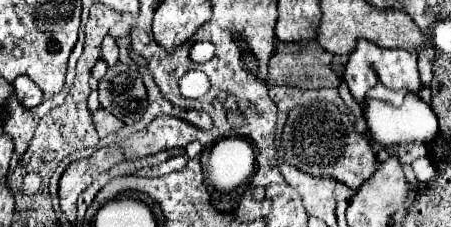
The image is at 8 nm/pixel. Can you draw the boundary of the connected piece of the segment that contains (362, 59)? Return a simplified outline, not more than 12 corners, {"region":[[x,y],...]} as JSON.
{"region":[[359,40],[349,56],[343,80],[359,104],[377,74],[371,58],[377,44]]}

